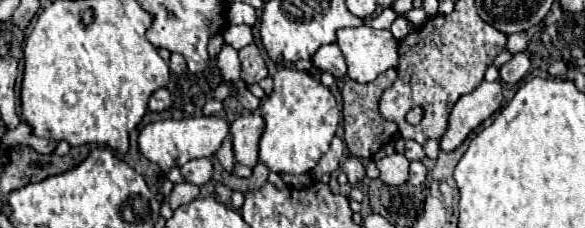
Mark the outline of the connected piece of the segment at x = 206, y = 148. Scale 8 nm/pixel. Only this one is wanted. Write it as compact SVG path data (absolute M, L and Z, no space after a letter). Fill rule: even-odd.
M186 117L180 121L168 119L168 121L158 121L158 123L150 123L146 125L140 135L138 135L138 147L140 153L144 157L148 157L150 161L158 163L162 169L162 175L176 165L182 165L186 161L192 159L200 159L200 157L210 157L218 151L218 147L222 145L224 137L228 135L228 121L224 121L222 117Z

